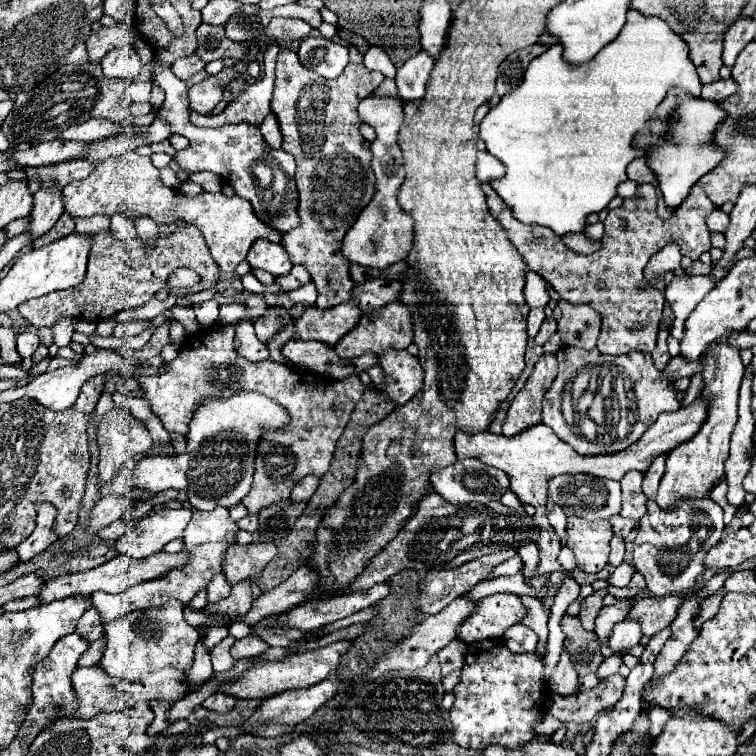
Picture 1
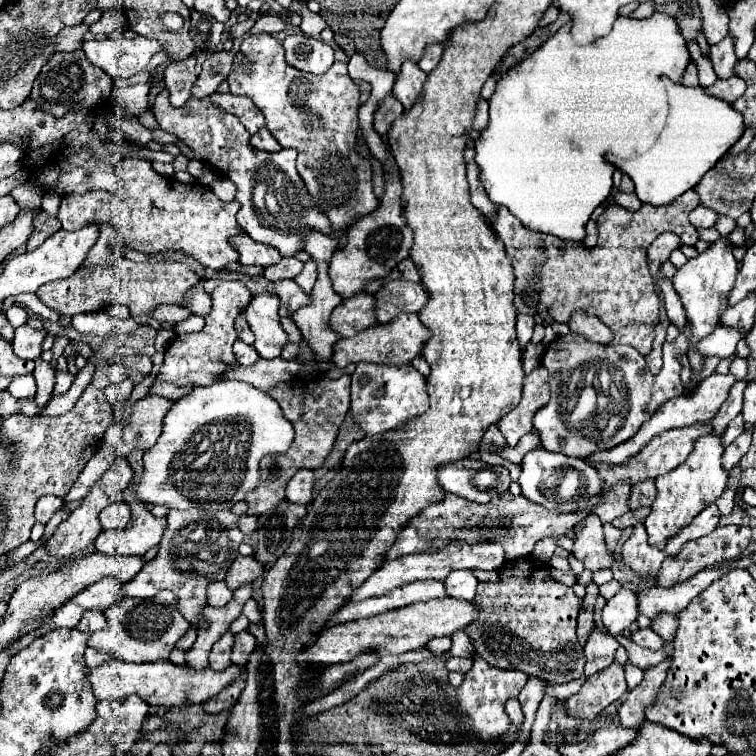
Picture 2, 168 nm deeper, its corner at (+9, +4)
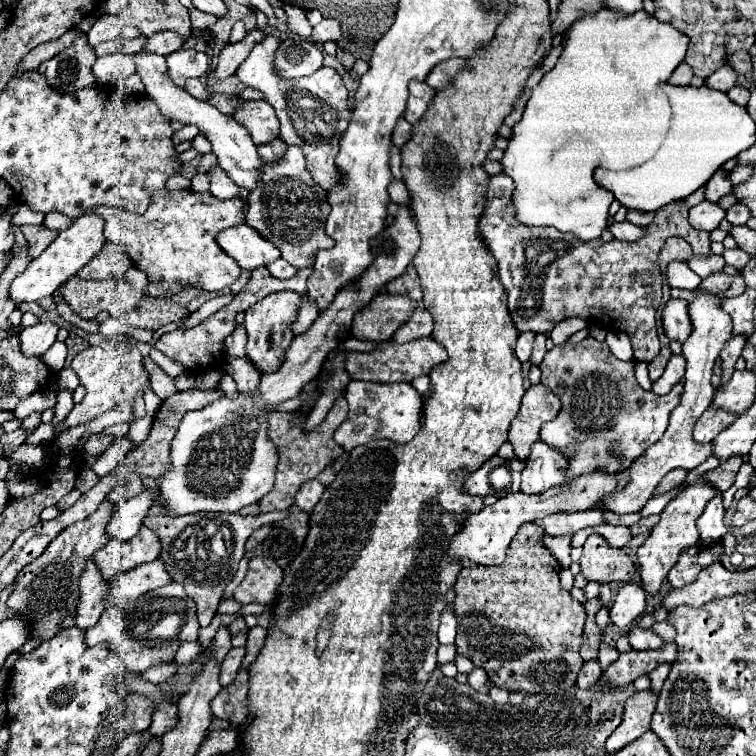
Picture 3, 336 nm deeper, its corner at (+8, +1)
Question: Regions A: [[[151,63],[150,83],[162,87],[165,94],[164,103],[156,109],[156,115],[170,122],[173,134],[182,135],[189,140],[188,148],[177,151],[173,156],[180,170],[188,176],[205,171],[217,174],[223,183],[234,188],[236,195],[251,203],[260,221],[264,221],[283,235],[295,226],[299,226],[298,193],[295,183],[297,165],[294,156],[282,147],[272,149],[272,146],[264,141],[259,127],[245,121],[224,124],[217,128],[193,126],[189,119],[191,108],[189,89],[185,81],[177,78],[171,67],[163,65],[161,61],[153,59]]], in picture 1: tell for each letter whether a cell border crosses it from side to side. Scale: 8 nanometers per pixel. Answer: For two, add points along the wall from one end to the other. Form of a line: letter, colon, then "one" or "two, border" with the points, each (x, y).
A: one

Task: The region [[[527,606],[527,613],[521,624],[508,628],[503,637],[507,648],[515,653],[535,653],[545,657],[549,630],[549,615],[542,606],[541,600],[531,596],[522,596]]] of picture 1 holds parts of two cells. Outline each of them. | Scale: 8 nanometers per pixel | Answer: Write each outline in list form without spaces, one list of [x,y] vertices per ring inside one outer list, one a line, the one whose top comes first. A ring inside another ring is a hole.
[[[522,596],[523,603],[527,606],[527,613],[522,624],[528,626],[538,636],[538,643],[536,645],[535,654],[539,654],[540,657],[545,657],[547,652],[547,643],[549,630],[547,628],[549,615],[547,615],[546,609],[542,606],[541,600],[532,598],[531,596]]]
[[[525,624],[508,628],[503,637],[507,648],[515,653],[535,653],[538,636]]]

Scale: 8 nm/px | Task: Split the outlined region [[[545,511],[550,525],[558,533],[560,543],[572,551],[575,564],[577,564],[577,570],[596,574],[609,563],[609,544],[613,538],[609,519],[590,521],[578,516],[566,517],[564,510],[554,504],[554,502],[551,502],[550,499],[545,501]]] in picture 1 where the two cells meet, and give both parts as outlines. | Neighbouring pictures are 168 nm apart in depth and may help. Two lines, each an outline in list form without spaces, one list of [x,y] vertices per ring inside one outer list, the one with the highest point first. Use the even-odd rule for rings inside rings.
[[[547,499],[547,501],[545,501],[545,511],[550,525],[552,525],[554,530],[558,533],[560,543],[565,543],[567,517],[564,510],[554,504],[554,502],[551,502],[550,499]]]
[[[567,516],[565,543],[572,551],[577,570],[596,574],[609,563],[613,532],[609,519],[590,521]]]

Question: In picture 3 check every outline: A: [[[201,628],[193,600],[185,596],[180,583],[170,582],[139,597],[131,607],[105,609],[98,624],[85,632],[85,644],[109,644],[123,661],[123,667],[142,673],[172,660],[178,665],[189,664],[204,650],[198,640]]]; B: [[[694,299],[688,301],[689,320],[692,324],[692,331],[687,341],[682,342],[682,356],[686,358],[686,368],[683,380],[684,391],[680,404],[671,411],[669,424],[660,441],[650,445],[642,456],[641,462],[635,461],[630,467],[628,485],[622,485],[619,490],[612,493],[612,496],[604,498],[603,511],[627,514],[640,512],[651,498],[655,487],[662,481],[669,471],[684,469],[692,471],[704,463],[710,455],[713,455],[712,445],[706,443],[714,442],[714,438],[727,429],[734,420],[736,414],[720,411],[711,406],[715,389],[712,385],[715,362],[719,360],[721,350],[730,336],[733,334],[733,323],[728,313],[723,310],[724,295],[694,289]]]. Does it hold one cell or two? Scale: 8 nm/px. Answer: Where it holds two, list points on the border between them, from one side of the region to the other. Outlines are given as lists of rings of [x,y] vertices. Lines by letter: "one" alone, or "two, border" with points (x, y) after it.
A: two, border (196, 641), (184, 640), (177, 647), (173, 656), (175, 658)
B: two, border (710, 405), (697, 418), (692, 427), (692, 438), (697, 443), (704, 444)

